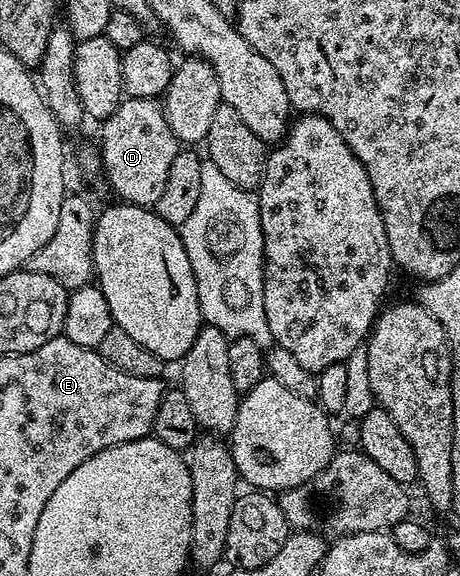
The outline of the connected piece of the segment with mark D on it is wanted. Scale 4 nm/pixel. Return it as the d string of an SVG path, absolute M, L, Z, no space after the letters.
M125 97L120 107L104 118L102 125L105 126L101 129L99 152L103 177L109 180L122 202L156 206L179 148L177 136L167 123L164 104L152 97Z

